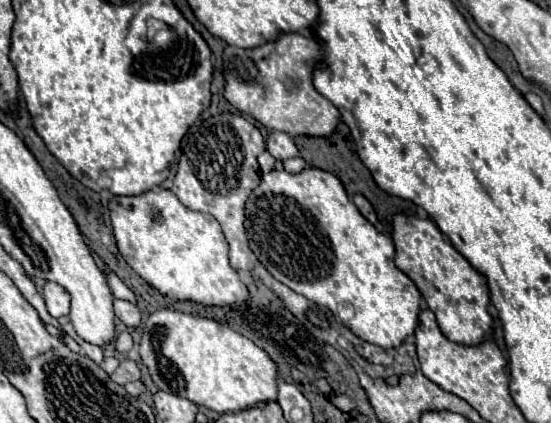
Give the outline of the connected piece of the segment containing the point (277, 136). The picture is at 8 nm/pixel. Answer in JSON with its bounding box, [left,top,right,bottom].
[267,131,297,161]

